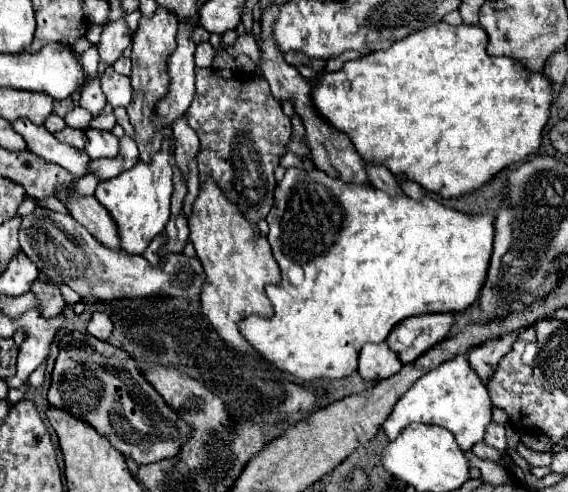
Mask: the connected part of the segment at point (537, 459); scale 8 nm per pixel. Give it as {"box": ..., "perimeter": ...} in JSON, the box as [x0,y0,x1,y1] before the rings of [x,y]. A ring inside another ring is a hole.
{"box":[516,442,552,468],"perimeter":[[[518,442],[516,452],[518,452],[518,456],[522,456],[530,466],[544,466],[544,468],[548,468],[548,464],[552,462],[552,454],[550,454],[550,452],[546,452],[546,454],[534,452],[534,450],[526,448],[522,442]]]}

